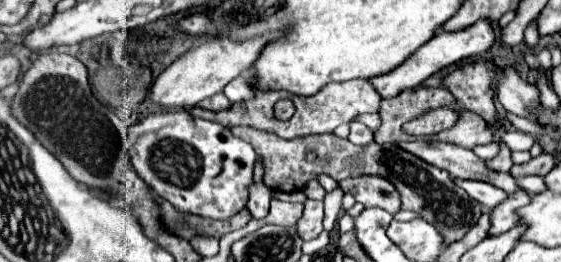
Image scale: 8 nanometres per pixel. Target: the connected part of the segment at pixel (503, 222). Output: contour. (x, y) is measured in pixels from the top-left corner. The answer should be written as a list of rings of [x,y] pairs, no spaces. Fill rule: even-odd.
[[[518,190],[518,192],[514,192],[512,196],[508,196],[508,200],[502,202],[498,208],[492,208],[490,214],[494,216],[494,224],[492,224],[492,228],[490,228],[488,234],[490,234],[490,236],[502,234],[502,232],[518,226],[520,216],[516,214],[516,210],[518,210],[520,206],[526,206],[528,202],[530,202],[530,194],[528,194],[526,190]]]

